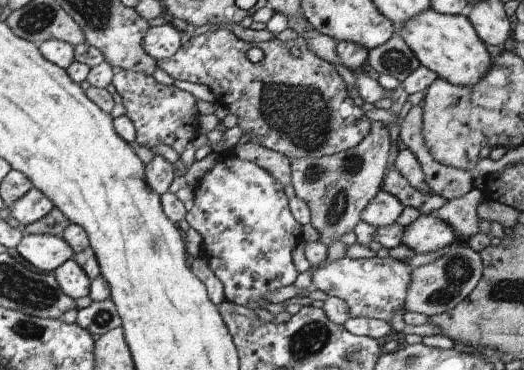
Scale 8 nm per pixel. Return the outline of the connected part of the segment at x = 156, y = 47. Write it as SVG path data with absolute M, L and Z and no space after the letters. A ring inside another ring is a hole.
M172 25L150 27L145 36L145 49L156 61L174 56L181 45L181 34Z

